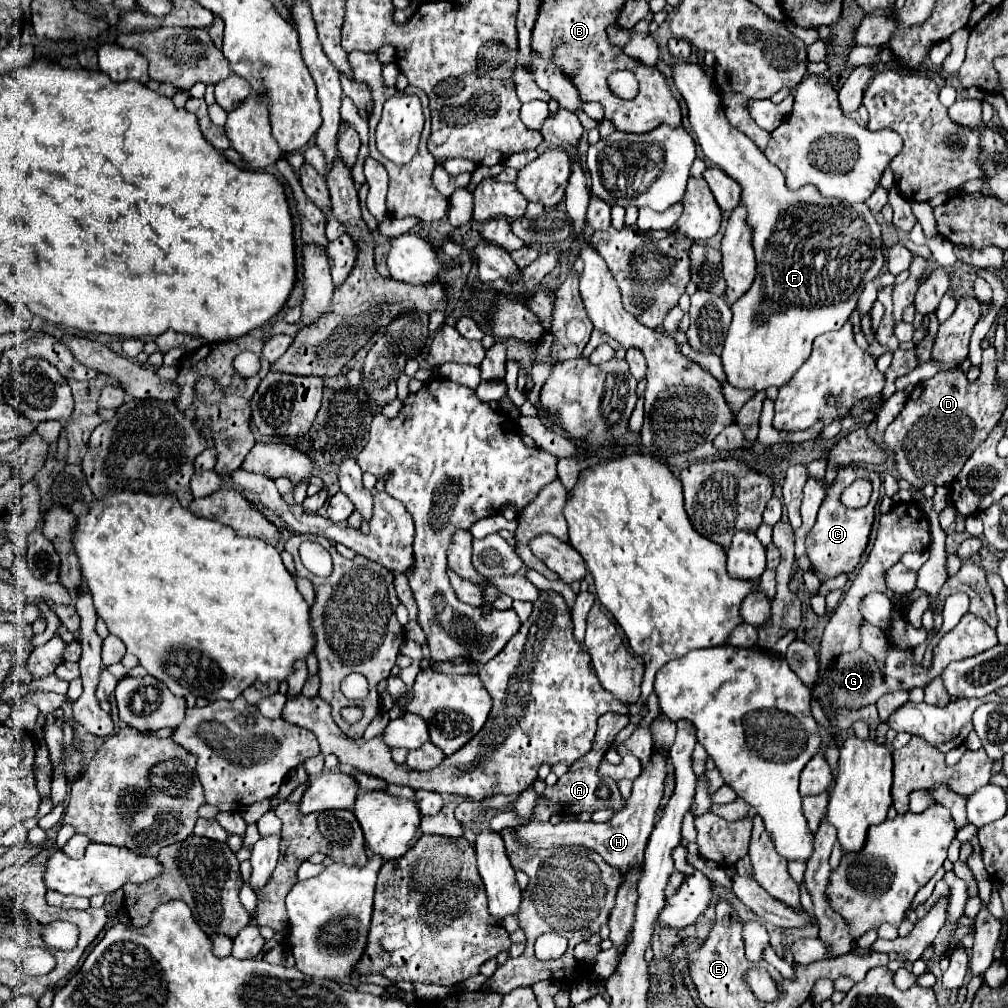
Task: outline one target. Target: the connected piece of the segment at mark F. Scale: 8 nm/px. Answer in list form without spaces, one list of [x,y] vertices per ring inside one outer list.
[[[681,61],[671,65],[673,85],[687,103],[689,123],[697,135],[697,141],[705,157],[733,177],[743,193],[741,199],[749,211],[747,223],[753,229],[753,249],[757,257],[757,275],[749,291],[731,305],[733,321],[723,345],[721,361],[727,383],[737,389],[763,391],[771,385],[785,385],[797,373],[797,369],[811,355],[815,337],[841,329],[863,293],[867,281],[875,279],[885,263],[881,251],[881,229],[875,215],[865,203],[845,203],[839,199],[823,197],[813,185],[805,185],[797,191],[787,189],[783,173],[767,161],[757,145],[741,131],[737,131],[721,109],[721,99],[713,93],[713,77],[705,73],[705,67],[693,61]]]

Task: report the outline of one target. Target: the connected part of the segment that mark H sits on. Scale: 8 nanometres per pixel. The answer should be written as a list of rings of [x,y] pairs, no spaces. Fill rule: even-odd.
[[[653,747],[653,757],[651,757],[649,765],[633,781],[633,791],[631,791],[629,801],[607,823],[561,821],[561,823],[553,825],[553,823],[543,823],[543,821],[531,821],[529,825],[517,827],[515,835],[521,843],[525,843],[529,847],[545,847],[547,849],[547,847],[559,847],[559,845],[583,845],[587,849],[597,851],[609,865],[619,869],[621,875],[627,875],[633,869],[637,869],[641,873],[647,837],[651,835],[651,831],[655,827],[655,817],[661,807],[665,777],[667,777],[667,757],[663,755],[663,749]]]

